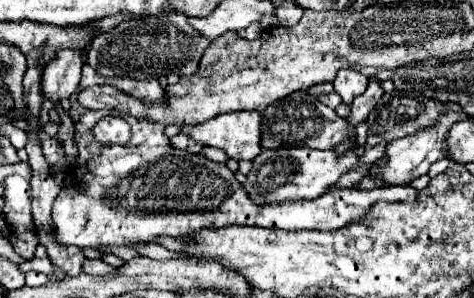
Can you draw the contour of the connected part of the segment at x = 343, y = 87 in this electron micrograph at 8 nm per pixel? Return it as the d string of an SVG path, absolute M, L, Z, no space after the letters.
M341 69L333 81L335 93L339 93L343 103L347 105L367 89L367 83L369 79L365 75L361 75L359 71L351 71L351 69Z

